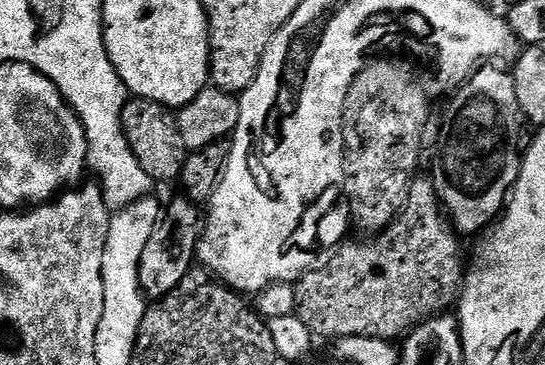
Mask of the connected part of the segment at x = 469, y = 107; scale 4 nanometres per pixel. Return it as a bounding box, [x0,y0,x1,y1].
[433,67,529,235]

